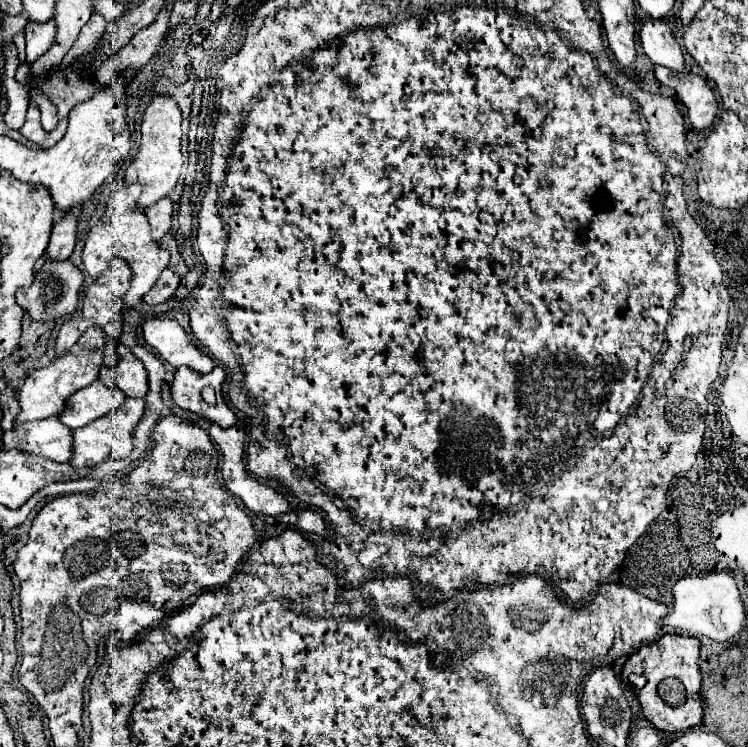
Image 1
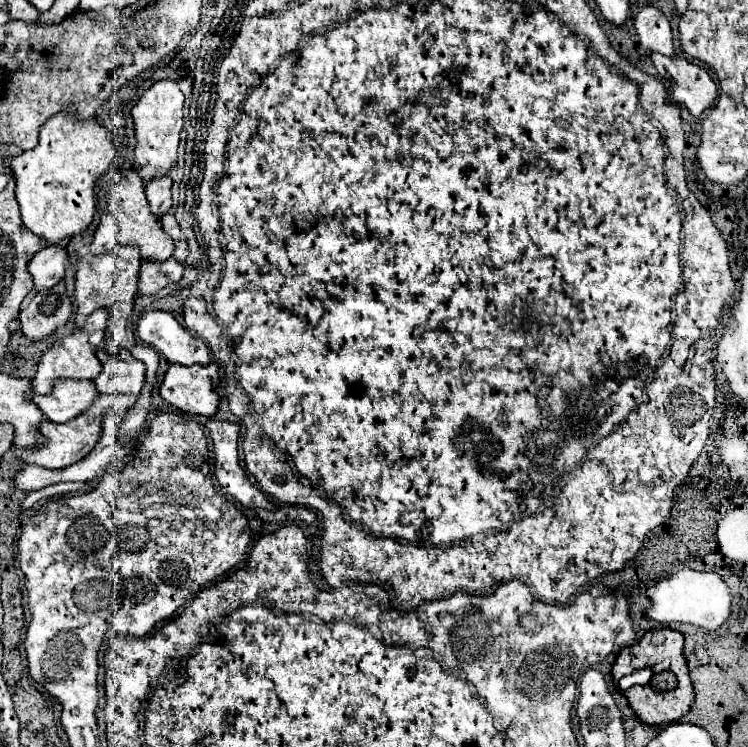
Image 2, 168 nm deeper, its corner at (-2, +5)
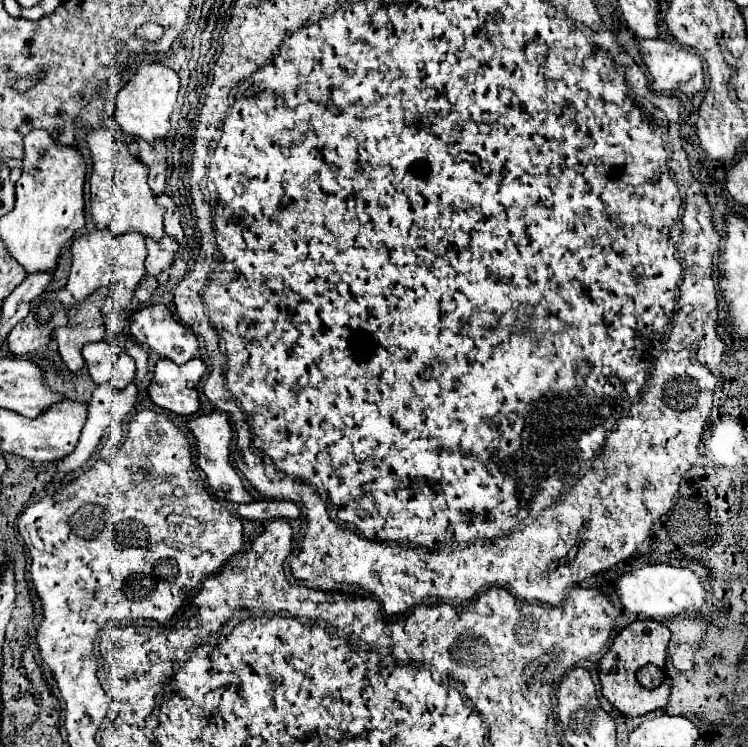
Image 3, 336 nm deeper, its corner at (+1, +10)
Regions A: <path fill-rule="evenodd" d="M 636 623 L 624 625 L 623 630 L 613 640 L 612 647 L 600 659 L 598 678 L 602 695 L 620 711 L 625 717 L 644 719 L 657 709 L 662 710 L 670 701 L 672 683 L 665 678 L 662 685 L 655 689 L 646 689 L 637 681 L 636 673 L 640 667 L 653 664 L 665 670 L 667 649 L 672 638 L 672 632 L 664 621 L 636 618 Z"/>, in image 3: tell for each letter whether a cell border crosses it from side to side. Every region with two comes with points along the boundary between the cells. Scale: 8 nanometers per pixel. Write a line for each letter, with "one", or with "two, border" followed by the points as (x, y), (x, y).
A: one

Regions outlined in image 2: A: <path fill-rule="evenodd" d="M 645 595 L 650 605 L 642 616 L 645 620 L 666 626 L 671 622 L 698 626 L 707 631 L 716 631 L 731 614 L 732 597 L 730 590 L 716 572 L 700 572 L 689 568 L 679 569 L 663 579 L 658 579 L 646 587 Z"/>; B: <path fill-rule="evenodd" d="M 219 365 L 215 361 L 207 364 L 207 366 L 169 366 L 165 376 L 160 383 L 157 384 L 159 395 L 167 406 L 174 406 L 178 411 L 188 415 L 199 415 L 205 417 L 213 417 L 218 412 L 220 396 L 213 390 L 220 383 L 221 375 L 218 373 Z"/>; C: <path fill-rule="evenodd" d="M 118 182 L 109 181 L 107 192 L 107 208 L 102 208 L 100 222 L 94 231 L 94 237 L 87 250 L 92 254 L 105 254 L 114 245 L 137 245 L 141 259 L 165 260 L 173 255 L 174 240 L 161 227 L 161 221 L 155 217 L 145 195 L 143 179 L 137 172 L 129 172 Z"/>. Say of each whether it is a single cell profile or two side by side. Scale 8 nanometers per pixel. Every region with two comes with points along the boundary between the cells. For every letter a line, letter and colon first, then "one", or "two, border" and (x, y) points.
A: one
B: one
C: one

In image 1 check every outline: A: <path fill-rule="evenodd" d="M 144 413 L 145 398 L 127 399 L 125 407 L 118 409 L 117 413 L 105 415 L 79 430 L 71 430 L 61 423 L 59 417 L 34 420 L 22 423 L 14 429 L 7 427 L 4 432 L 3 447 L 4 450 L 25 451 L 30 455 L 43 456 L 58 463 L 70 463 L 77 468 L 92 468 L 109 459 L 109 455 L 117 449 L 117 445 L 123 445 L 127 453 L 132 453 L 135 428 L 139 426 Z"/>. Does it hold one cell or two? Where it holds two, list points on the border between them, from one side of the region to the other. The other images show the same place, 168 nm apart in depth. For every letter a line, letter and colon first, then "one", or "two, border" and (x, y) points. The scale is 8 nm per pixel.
A: two, border (73, 430), (73, 450), (70, 462)

